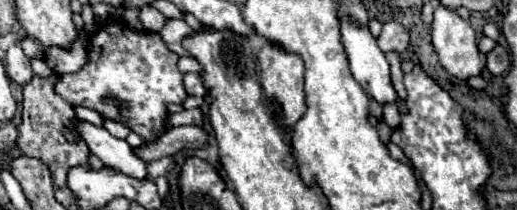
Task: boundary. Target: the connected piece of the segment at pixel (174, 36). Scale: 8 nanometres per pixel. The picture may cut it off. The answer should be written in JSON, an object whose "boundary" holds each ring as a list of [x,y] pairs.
{"boundary":[[[167,19],[159,31],[159,37],[173,53],[187,55],[187,51],[183,51],[183,47],[181,47],[181,39],[183,39],[183,35],[189,35],[191,31],[193,29],[183,19]]]}

